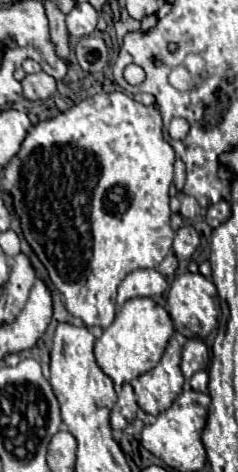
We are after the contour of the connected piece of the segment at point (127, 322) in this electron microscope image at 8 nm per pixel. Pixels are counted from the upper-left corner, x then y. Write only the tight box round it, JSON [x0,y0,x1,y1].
[94,297,172,387]

